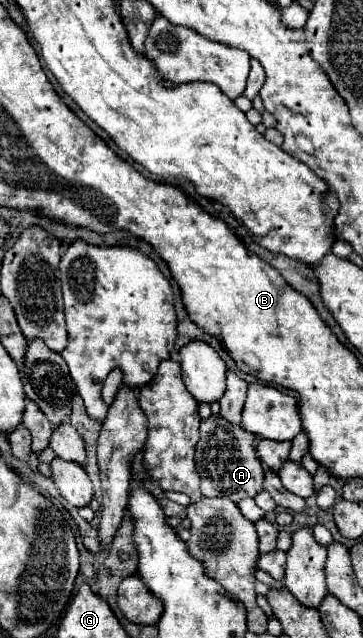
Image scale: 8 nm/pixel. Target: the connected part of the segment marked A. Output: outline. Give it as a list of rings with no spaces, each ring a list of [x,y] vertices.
[[[211,415],[201,421],[201,437],[195,447],[195,463],[201,475],[201,493],[205,497],[229,497],[239,503],[245,497],[255,497],[263,491],[263,463],[257,457],[255,435],[247,433],[237,423],[225,421],[221,415]]]

